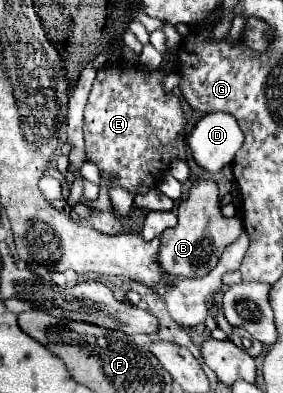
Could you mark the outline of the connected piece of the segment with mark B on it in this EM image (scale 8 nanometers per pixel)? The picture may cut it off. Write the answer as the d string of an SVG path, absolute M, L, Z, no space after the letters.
M196 179L186 195L180 199L178 207L178 225L166 229L160 237L162 247L158 251L158 261L164 271L174 277L202 277L218 263L226 245L230 245L238 235L244 233L244 225L238 217L224 217L220 213L218 201L218 183L212 179Z

